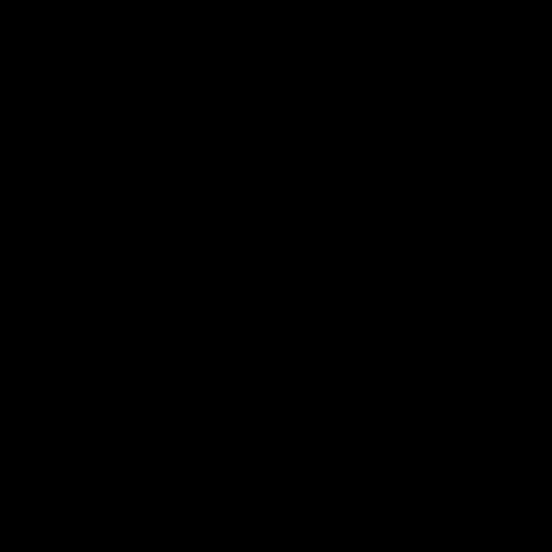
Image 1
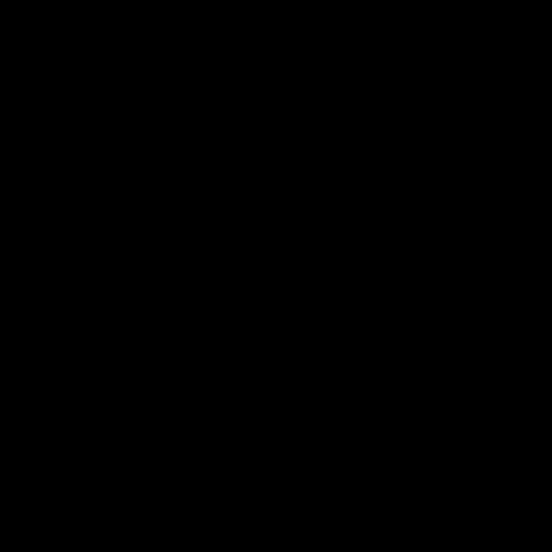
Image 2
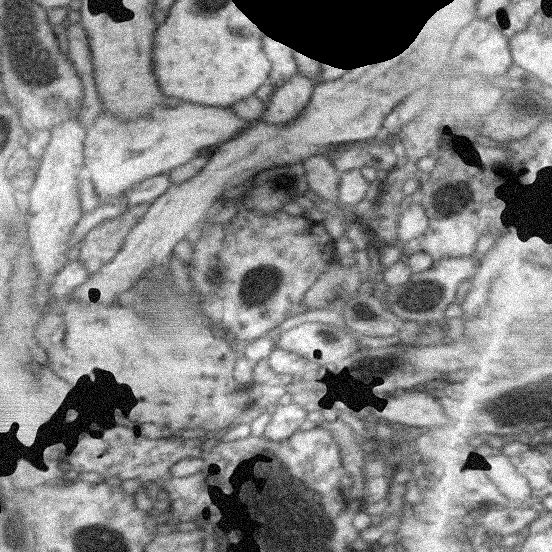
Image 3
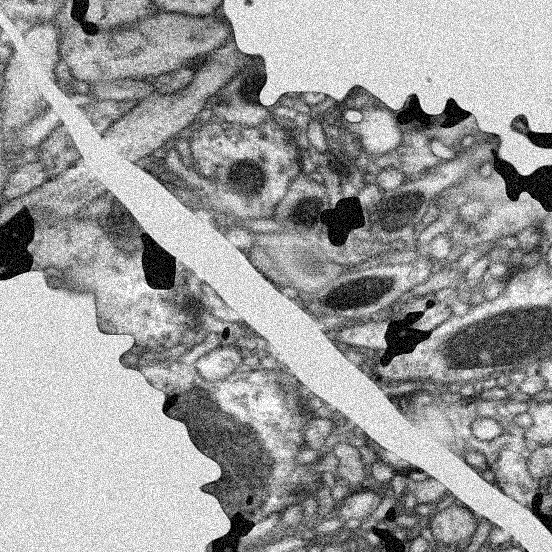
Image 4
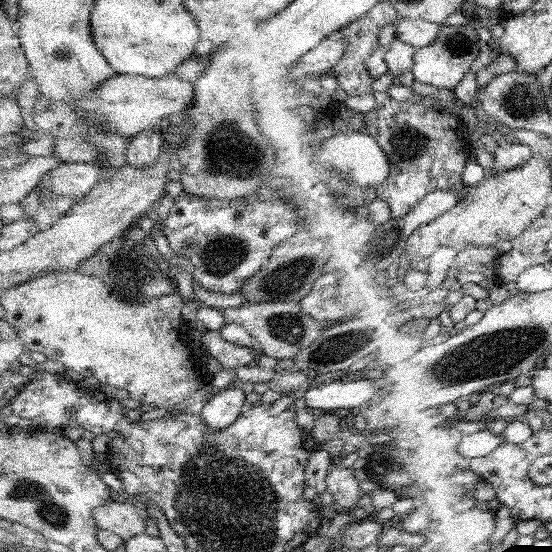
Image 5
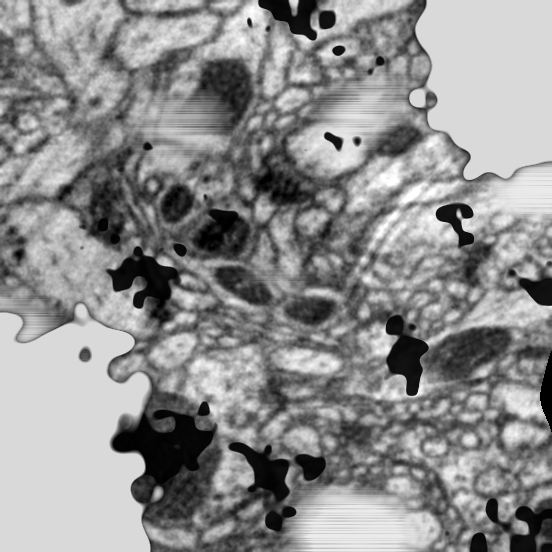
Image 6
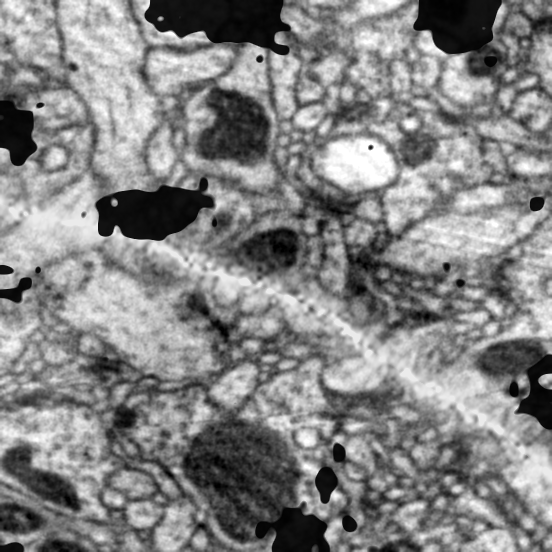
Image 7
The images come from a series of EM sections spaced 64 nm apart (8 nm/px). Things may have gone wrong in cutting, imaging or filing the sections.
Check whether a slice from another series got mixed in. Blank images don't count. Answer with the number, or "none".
none

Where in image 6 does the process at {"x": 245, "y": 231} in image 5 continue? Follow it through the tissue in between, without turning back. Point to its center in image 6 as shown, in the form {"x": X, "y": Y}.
{"x": 187, "y": 187}

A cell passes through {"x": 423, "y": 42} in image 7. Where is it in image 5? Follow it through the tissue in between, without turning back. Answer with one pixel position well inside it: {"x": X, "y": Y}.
{"x": 421, "y": 33}

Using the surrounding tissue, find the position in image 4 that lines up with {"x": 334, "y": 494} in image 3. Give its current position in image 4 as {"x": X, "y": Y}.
{"x": 269, "y": 432}

